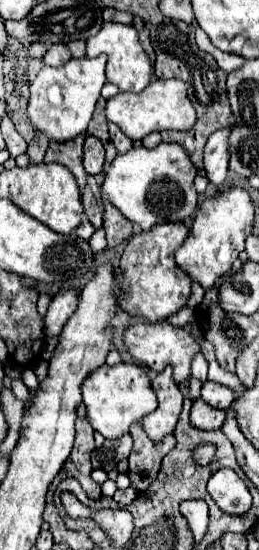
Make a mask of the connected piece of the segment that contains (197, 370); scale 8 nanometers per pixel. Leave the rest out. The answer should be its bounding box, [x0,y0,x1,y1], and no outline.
[191,350,209,380]

